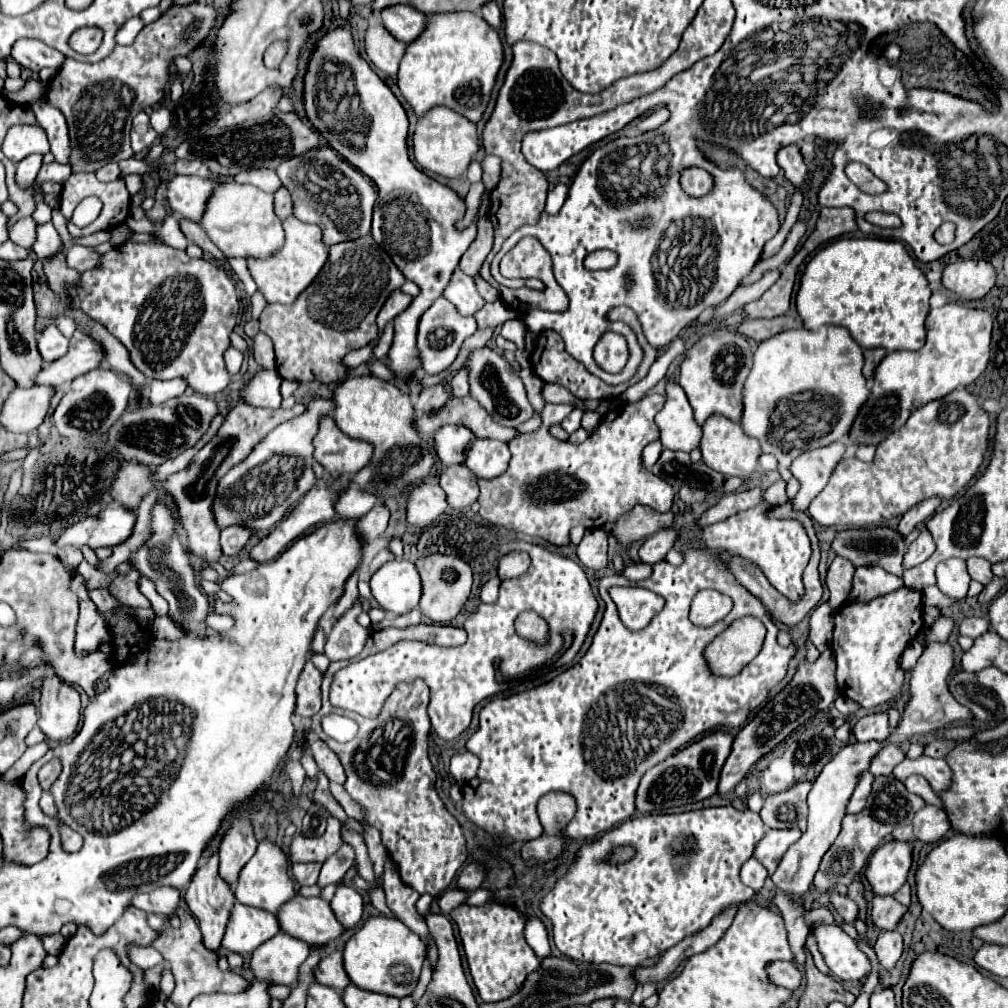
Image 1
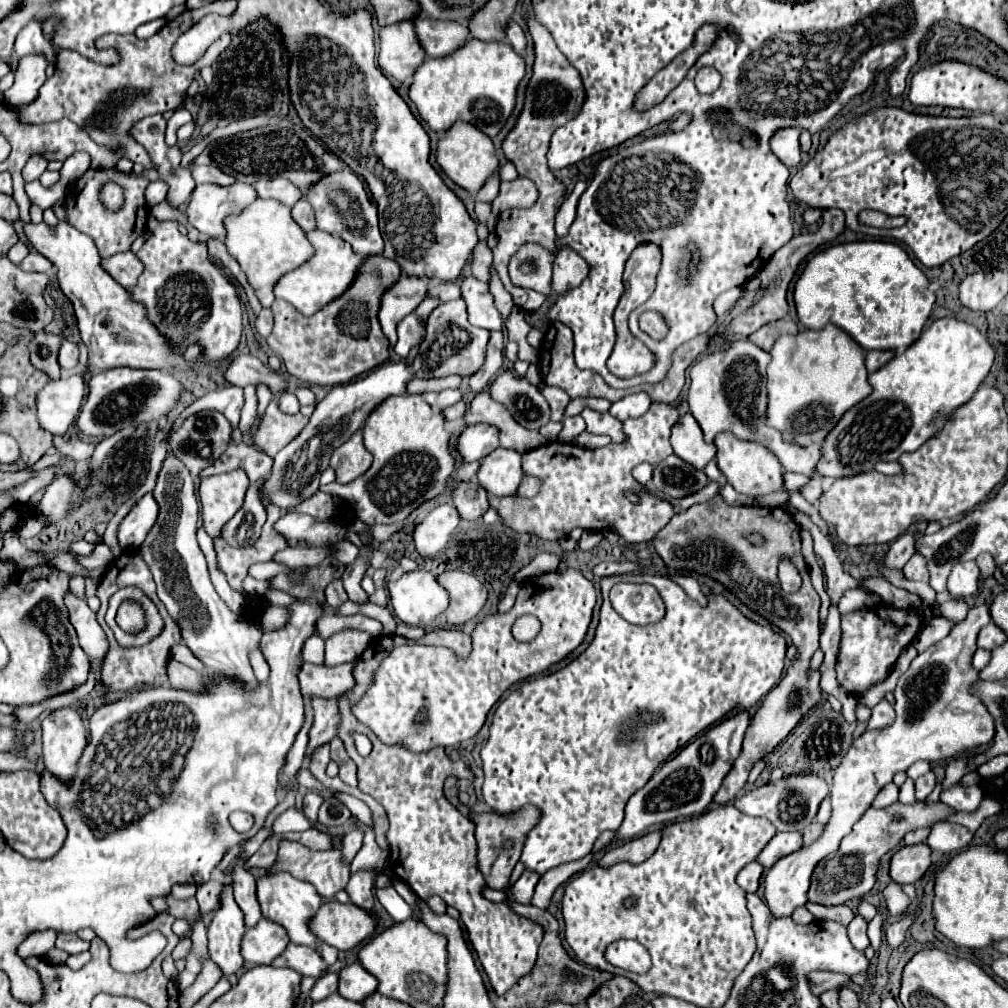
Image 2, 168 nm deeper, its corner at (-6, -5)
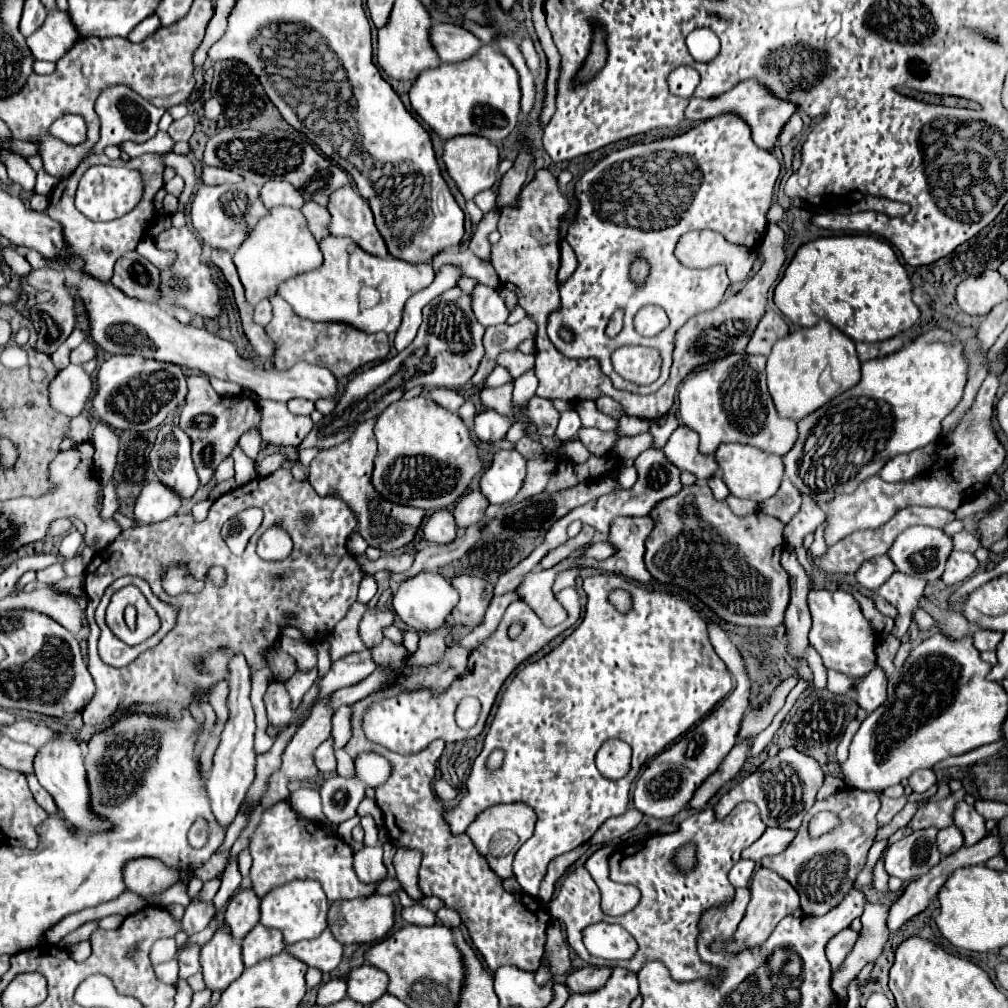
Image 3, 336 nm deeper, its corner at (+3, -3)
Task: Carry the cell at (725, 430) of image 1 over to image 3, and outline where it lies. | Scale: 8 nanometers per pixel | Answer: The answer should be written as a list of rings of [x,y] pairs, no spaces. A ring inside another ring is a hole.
[[[724,443],[724,445],[720,445],[720,449],[716,449],[716,463],[720,467],[722,481],[726,483],[730,493],[734,497],[752,499],[756,503],[772,497],[778,491],[782,475],[784,475],[782,457],[764,453],[764,451],[756,449],[756,447],[742,445],[742,443]]]

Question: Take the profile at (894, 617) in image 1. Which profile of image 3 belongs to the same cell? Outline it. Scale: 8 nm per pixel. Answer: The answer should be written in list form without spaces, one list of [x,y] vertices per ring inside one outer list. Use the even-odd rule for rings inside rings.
[[[814,589],[808,595],[808,607],[812,613],[810,645],[820,653],[824,665],[856,681],[868,675],[868,671],[876,665],[878,633],[864,619],[858,601],[850,593],[838,589]]]

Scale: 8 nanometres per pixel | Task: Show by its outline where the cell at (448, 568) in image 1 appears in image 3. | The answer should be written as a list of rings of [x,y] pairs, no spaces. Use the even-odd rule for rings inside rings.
[[[458,575],[450,579],[450,585],[460,593],[460,601],[456,609],[450,613],[450,621],[454,625],[476,627],[484,619],[484,611],[492,599],[492,585],[480,577]]]

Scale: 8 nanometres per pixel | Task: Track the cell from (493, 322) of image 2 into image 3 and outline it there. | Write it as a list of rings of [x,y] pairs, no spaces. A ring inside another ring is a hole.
[[[478,283],[474,287],[474,291],[470,293],[470,299],[472,299],[472,311],[478,319],[478,323],[484,325],[484,327],[500,325],[510,315],[510,311],[506,309],[502,297],[492,287],[486,287],[486,285]]]

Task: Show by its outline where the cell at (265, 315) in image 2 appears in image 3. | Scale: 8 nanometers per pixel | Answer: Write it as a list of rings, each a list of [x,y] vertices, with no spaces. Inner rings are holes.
[[[262,299],[258,305],[256,305],[256,311],[254,311],[254,321],[258,325],[268,325],[272,319],[272,305],[268,303],[268,299]]]

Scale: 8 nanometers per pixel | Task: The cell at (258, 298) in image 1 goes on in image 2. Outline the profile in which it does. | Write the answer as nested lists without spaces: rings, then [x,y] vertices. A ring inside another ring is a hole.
[[[257,199],[245,209],[245,215],[239,215],[237,219],[225,219],[225,225],[225,245],[229,247],[229,253],[237,259],[237,263],[241,263],[241,269],[245,271],[247,281],[263,307],[271,307],[271,303],[275,301],[275,283],[285,273],[297,269],[315,255],[315,249],[307,241],[305,231],[291,217],[291,207],[283,207],[273,199]]]

